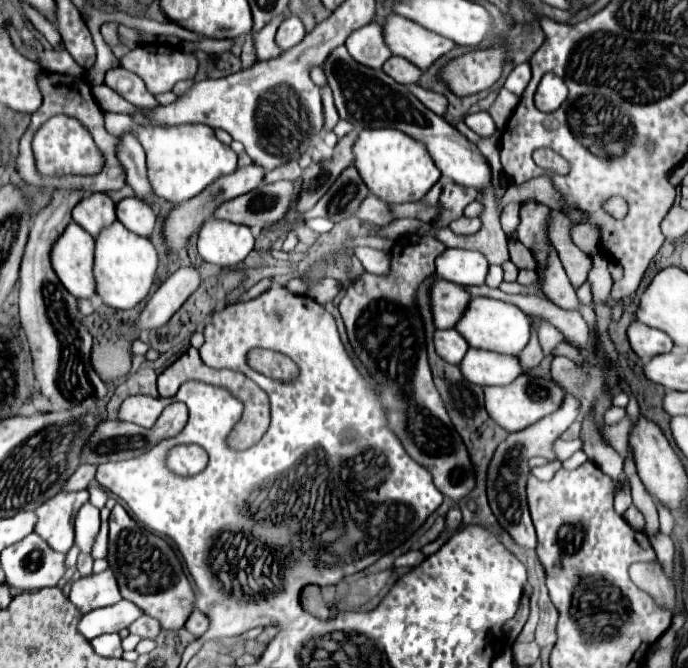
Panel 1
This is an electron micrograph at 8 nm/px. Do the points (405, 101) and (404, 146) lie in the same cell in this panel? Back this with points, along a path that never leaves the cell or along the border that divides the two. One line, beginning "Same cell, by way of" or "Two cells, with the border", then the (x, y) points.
Two cells, with the border (365, 129), (392, 128), (404, 132), (413, 140), (425, 145), (427, 152), (429, 152), (433, 162), (435, 162), (435, 166), (438, 168)

